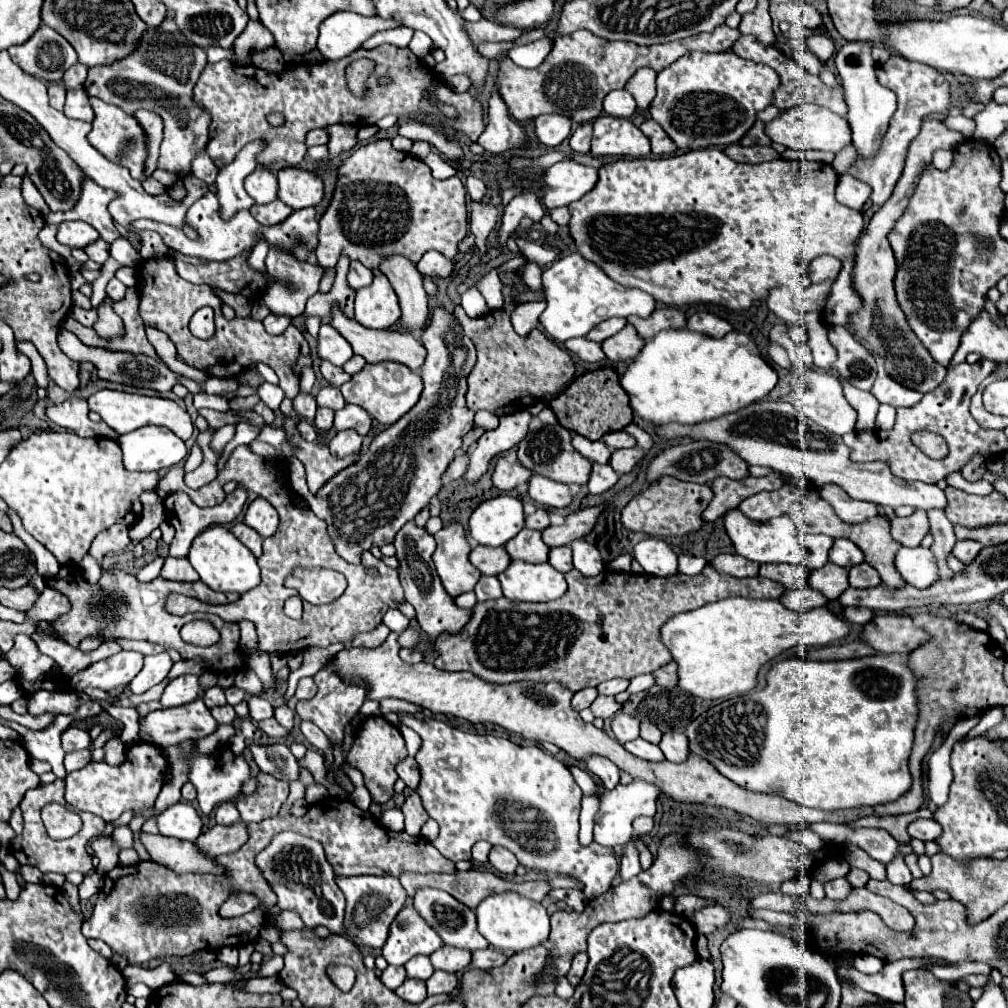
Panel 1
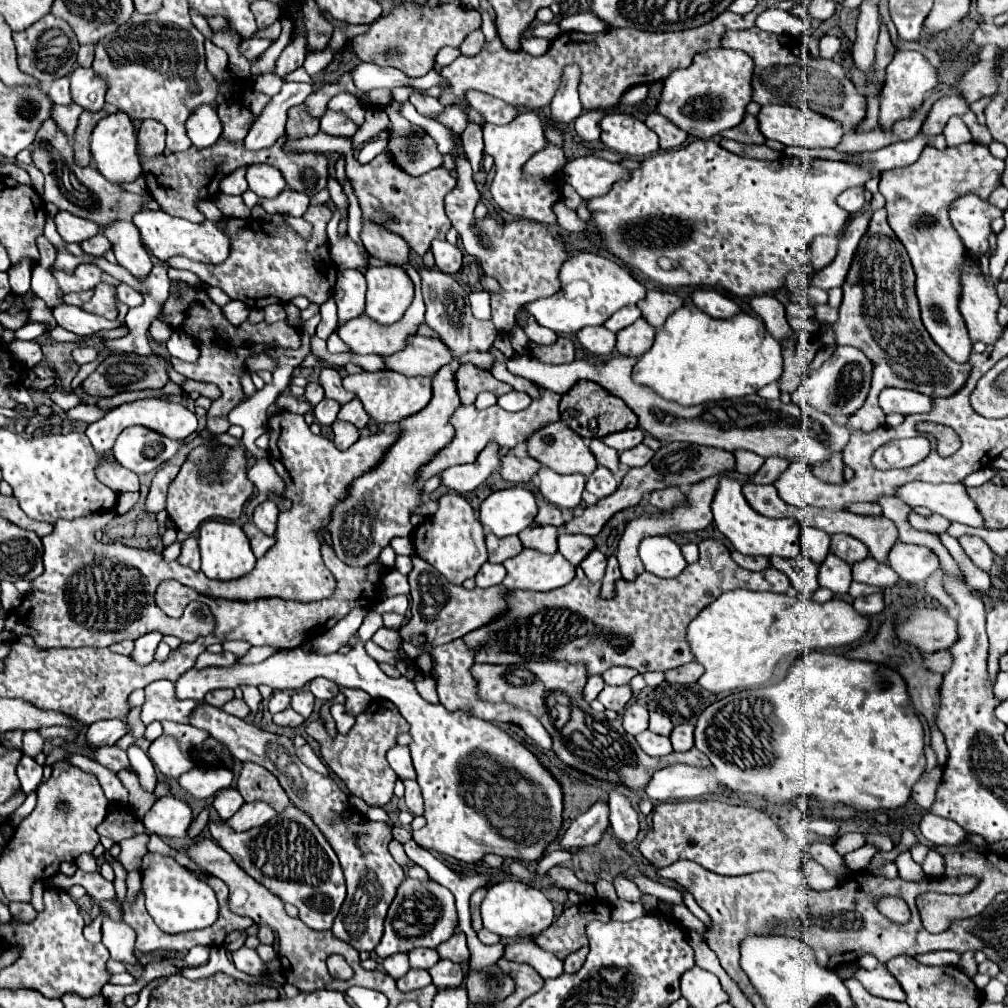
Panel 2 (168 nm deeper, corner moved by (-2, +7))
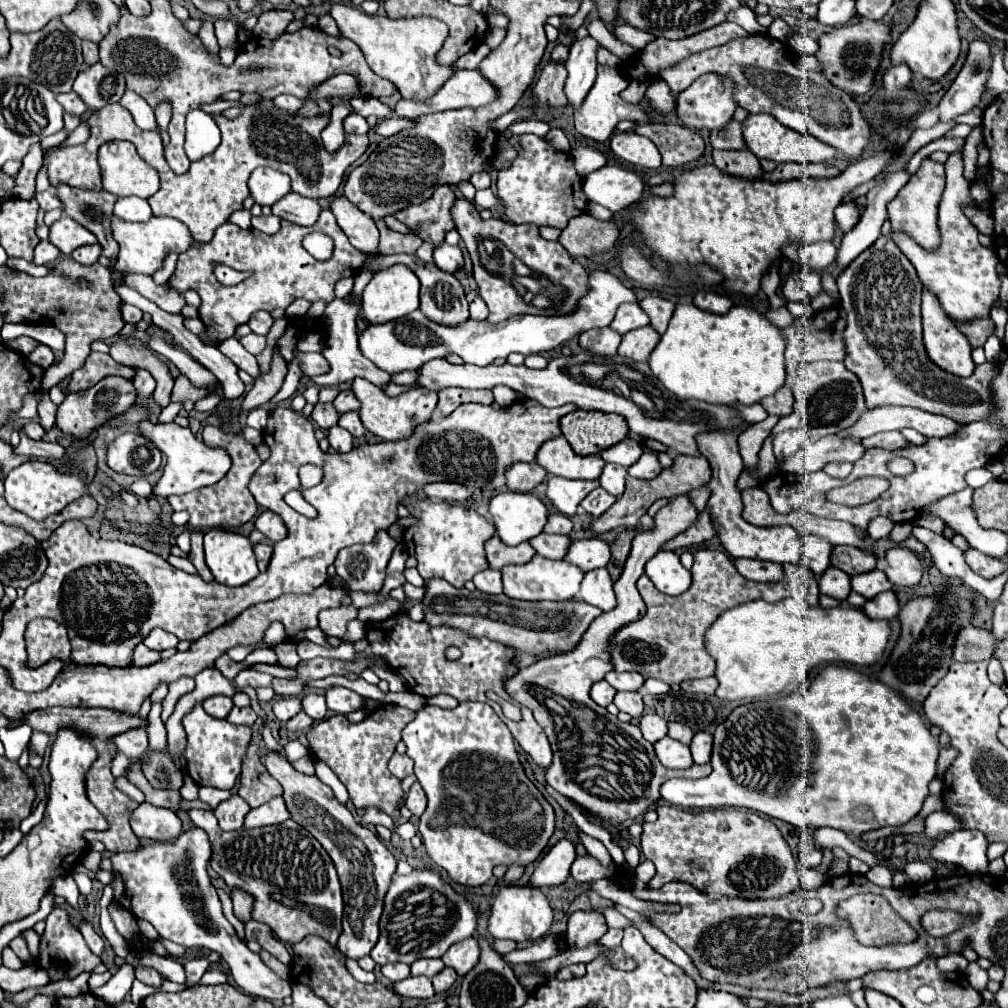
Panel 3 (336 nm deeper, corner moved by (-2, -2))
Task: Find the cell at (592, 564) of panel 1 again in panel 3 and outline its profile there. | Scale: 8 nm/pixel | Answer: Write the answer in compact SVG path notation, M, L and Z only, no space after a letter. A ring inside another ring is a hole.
M595 569L595 571L585 573L579 597L585 603L591 603L593 607L599 607L605 613L615 609L617 599L615 599L613 583L611 583L611 577L609 577L607 569Z

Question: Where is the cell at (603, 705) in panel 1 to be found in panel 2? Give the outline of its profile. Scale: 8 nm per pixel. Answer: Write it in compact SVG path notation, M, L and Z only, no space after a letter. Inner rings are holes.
M605 686L599 692L597 700L605 706L605 710L613 710L613 712L621 714L625 704L631 700L631 696L633 696L633 692L629 686Z

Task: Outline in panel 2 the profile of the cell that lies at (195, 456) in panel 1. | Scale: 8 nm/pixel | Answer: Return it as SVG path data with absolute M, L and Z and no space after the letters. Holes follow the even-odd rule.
M207 418L207 432L211 434L223 434L229 430L227 418Z

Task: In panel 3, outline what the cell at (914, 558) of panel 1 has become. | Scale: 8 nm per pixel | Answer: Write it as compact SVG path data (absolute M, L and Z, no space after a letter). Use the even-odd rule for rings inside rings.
M893 547L885 555L887 569L885 575L893 585L899 587L913 587L921 581L923 567L917 555L905 547Z

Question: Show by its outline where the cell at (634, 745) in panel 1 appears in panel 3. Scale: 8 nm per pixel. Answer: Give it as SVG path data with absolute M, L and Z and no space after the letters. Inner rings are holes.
M663 737L661 741L657 741L655 753L667 769L689 769L693 765L689 747L671 737Z

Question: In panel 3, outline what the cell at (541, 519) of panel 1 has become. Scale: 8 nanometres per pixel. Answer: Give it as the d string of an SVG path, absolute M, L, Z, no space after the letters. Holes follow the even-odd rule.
M555 513L555 515L549 515L549 521L545 525L545 533L561 533L561 535L569 535L573 529L569 517L561 515L561 513Z

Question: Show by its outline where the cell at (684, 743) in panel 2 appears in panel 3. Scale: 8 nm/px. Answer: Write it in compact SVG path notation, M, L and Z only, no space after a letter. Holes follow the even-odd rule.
M697 733L693 737L693 741L691 741L691 755L693 755L693 761L697 765L709 763L709 759L711 759L711 741L713 741L711 733Z

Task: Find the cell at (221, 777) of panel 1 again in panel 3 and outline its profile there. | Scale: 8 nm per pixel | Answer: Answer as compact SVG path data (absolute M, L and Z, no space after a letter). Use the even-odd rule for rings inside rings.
M189 829L175 841L153 841L137 851L113 853L113 901L131 911L137 919L149 921L163 939L179 943L183 947L203 947L217 951L229 965L235 985L263 999L285 999L291 995L289 981L275 975L257 953L239 941L235 929L221 911L217 889L211 885L207 863L211 859L211 847L203 829Z

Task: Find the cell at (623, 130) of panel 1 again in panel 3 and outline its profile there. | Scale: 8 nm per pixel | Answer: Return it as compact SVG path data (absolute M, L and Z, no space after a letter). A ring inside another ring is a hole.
M635 131L615 133L611 137L611 149L615 155L625 159L627 163L645 167L645 169L659 169L661 167L661 153L655 143L647 137L637 135Z

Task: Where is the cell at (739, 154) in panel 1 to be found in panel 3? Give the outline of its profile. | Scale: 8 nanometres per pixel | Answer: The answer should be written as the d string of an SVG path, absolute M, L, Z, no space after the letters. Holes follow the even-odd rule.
M713 151L713 161L717 169L721 169L727 175L741 177L741 179L759 179L763 177L763 169L759 165L759 159L749 151Z

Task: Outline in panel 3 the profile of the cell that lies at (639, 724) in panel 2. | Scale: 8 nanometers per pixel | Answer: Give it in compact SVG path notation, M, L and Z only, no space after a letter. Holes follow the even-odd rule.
M649 713L649 715L641 717L639 729L649 743L655 743L667 735L667 721L655 713Z

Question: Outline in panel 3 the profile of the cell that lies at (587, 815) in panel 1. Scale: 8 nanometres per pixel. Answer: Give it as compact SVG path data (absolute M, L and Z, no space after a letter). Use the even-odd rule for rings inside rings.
M505 885L499 889L499 893L493 899L491 915L489 915L489 933L495 939L511 939L517 943L537 941L543 935L547 935L551 923L553 923L553 909L541 889Z

